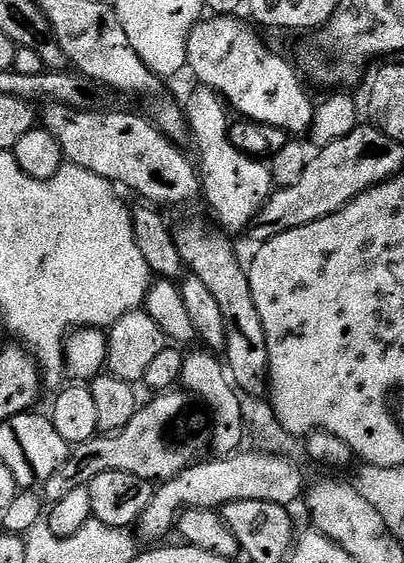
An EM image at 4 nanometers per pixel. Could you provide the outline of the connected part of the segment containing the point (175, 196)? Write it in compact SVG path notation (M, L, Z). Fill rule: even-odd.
M47 104L43 113L40 113L41 128L47 129L60 143L60 151L63 158L69 164L76 167L84 167L92 175L100 175L104 180L123 185L134 193L143 197L143 202L153 203L155 206L162 205L186 205L200 193L200 182L196 172L196 165L178 150L179 146L170 138L165 137L159 131L153 120L145 121L134 113L118 113L119 111L107 111L104 113L93 113L92 111L80 111L67 105Z

